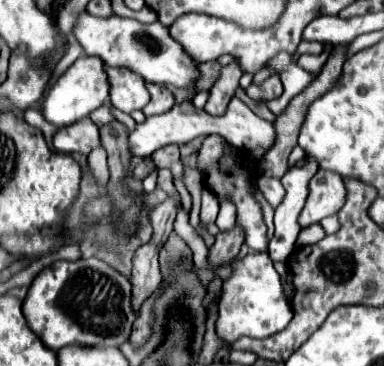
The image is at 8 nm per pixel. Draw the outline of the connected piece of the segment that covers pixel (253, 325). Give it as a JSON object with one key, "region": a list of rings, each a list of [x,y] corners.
{"region":[[[256,253],[244,259],[236,259],[234,267],[236,273],[222,285],[224,295],[222,301],[219,301],[218,319],[215,323],[218,336],[227,343],[234,343],[238,337],[264,339],[284,329],[292,319],[292,309],[286,303],[280,275],[274,269],[272,259],[264,253]]]}

